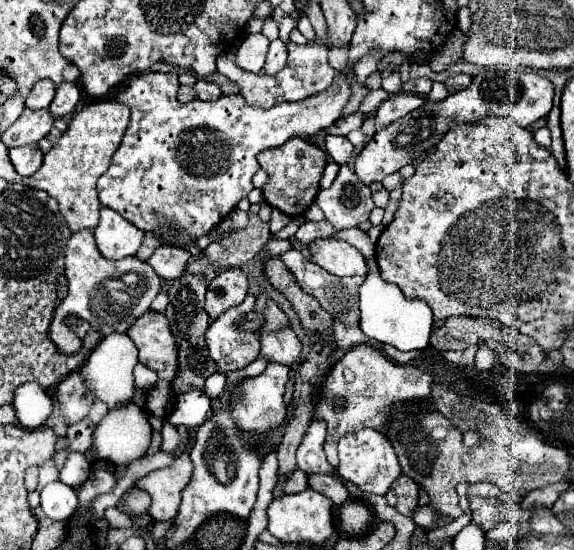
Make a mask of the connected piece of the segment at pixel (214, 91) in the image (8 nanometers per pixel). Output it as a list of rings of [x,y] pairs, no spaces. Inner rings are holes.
[[[199,79],[195,83],[195,91],[197,91],[197,97],[199,99],[205,99],[205,101],[211,101],[211,99],[217,99],[221,95],[221,89],[211,83],[211,81],[205,81],[205,79]]]

